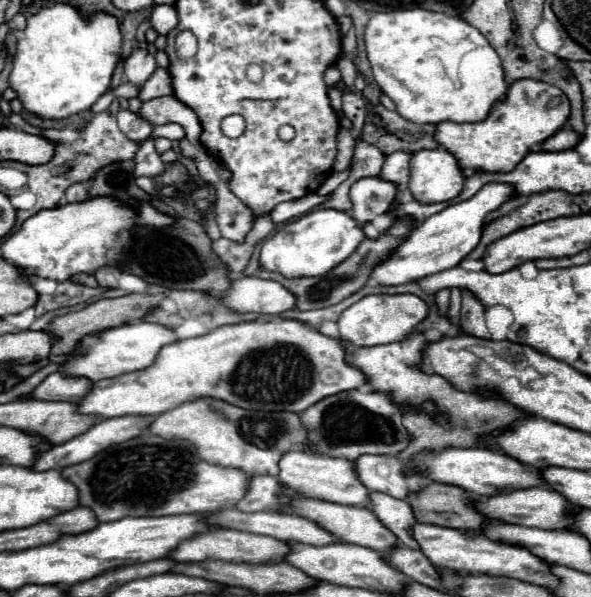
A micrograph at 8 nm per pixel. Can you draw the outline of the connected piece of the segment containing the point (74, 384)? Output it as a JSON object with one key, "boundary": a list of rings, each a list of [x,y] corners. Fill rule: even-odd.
{"boundary":[[[50,373],[32,393],[30,399],[38,401],[78,401],[82,395],[86,395],[86,387],[90,387],[92,381],[88,379],[66,379],[58,373]]]}

